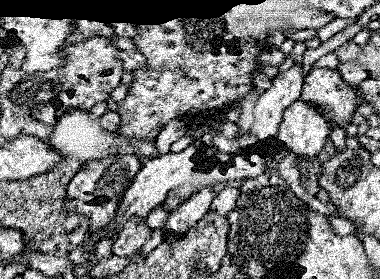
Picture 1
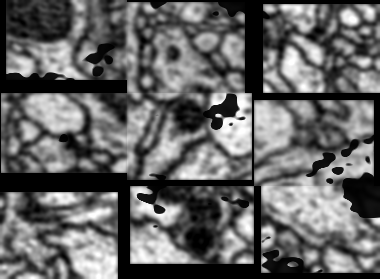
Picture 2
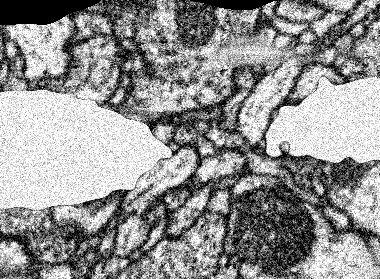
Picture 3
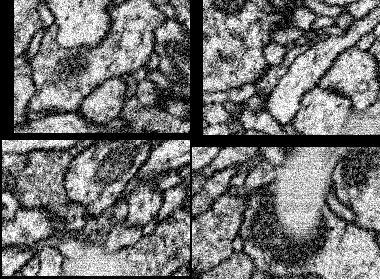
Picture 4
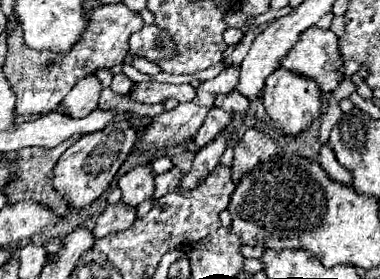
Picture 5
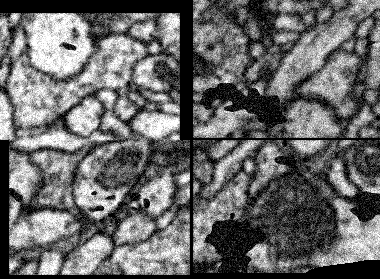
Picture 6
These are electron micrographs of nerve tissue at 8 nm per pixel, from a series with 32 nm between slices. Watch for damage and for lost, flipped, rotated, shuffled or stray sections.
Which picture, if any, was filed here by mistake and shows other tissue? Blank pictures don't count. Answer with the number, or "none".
2

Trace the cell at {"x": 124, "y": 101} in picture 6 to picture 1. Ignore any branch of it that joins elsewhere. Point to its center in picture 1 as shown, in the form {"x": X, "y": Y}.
{"x": 111, "y": 122}

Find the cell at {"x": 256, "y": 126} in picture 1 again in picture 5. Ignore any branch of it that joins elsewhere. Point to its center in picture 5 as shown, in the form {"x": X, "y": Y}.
{"x": 281, "y": 36}

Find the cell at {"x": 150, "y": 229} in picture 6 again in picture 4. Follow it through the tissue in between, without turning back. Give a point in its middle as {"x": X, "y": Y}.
{"x": 120, "y": 236}

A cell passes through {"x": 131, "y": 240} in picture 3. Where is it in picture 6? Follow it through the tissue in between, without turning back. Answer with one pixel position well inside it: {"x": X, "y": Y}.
{"x": 154, "y": 199}

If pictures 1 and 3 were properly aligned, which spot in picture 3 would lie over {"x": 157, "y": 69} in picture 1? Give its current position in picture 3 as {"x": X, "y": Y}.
{"x": 149, "y": 68}

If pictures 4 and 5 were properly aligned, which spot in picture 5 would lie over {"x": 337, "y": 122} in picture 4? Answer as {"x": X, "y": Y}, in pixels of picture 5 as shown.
{"x": 311, "y": 102}

